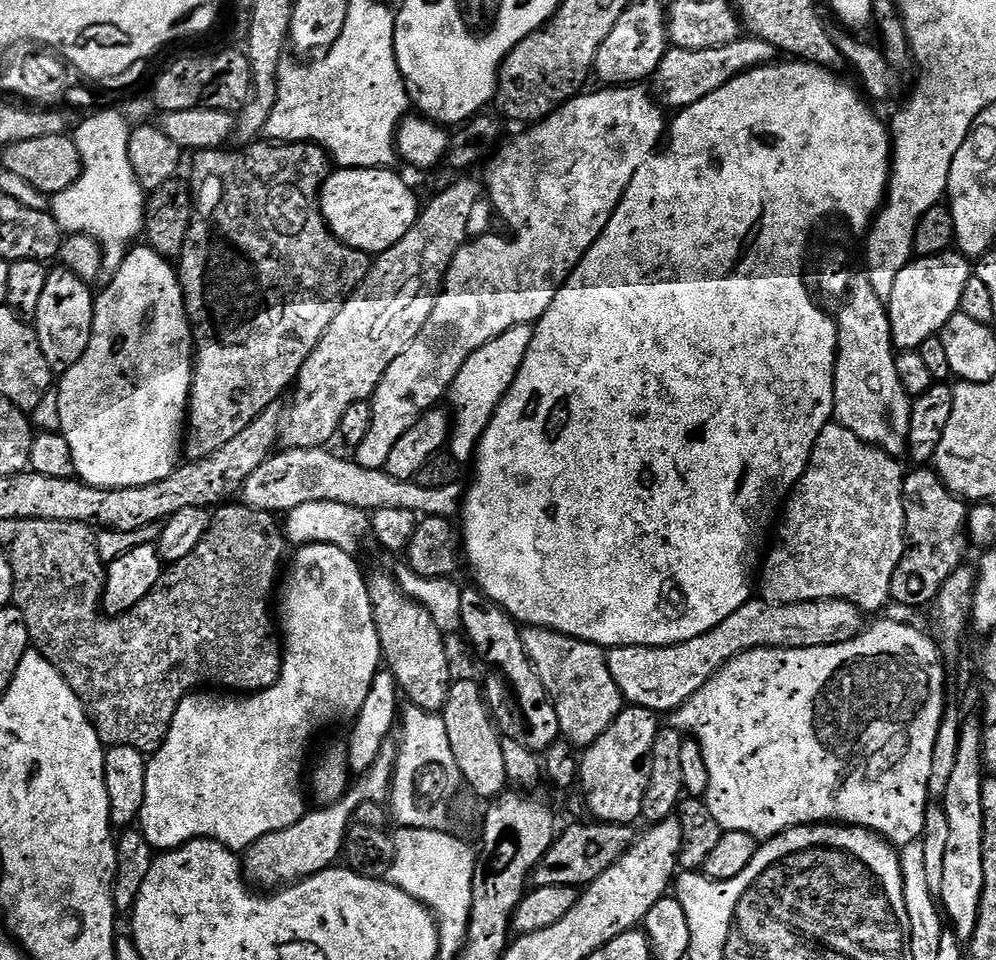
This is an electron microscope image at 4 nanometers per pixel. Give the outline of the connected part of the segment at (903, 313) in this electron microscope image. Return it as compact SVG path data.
M949 250L940 256L921 256L913 259L904 267L902 274L894 282L894 290L890 290L890 298L886 301L888 321L892 331L892 347L896 350L920 350L928 339L935 337L950 322L950 318L960 310L962 290L966 290L966 282L974 274L969 257L956 250Z

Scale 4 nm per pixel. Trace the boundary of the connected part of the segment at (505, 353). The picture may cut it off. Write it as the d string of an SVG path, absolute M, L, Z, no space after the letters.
M530 324L506 330L506 334L486 342L482 350L474 350L474 354L466 358L462 370L458 370L458 378L454 378L450 389L452 434L447 451L462 466L467 465L467 460L469 463L475 457L476 447L480 444L486 426L490 426L496 407L502 402L508 387L514 382L522 366L522 358L526 358L526 350L530 350L533 331L533 325Z

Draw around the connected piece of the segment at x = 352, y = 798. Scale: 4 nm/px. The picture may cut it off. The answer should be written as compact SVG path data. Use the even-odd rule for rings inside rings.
M385 743L377 760L365 772L355 777L354 783L344 792L337 803L323 805L307 811L299 822L286 830L263 835L245 849L242 871L246 884L258 890L273 891L284 885L297 883L307 876L333 867L343 853L344 840L353 818L364 804L387 805L392 794L392 776L395 774L397 745Z

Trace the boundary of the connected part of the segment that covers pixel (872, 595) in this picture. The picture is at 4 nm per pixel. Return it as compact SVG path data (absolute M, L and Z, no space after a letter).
M830 422L818 434L814 442L814 450L808 459L806 470L800 476L800 481L792 488L792 491L783 505L784 517L779 517L778 527L774 532L774 539L767 549L762 560L762 567L758 572L758 596L767 604L801 604L802 602L814 602L815 600L845 600L861 613L876 612L884 603L889 603L892 594L892 579L894 570L900 565L900 559L904 553L906 537L904 534L904 507L902 506L902 482L904 481L905 469L900 469L901 461L895 456L890 456L873 444L867 444L858 439L853 432L846 430L841 424Z

